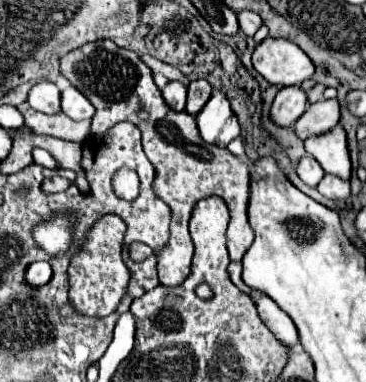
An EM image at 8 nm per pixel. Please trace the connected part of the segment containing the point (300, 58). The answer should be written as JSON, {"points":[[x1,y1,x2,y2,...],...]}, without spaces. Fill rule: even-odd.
{"points":[[267,36,261,44,257,44,255,52,253,52,253,68,271,84,275,86,293,86,293,84,301,84,303,80,311,78,315,72,315,66,311,62,311,58,291,40,285,38,271,38]]}

